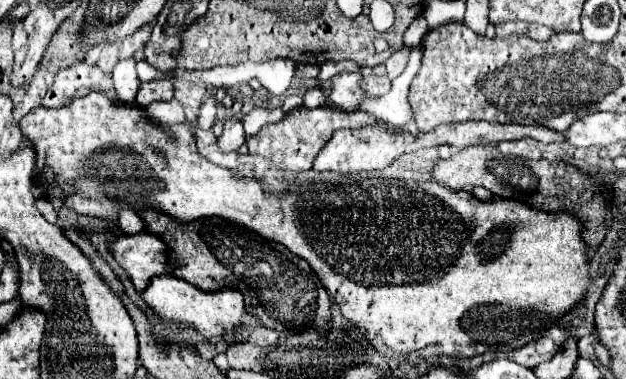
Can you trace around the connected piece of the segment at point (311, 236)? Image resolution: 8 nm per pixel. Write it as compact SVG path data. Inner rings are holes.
M90 92L88 96L72 100L68 106L62 108L46 108L38 106L30 110L22 120L20 120L20 130L22 134L34 144L36 152L36 172L34 180L40 184L40 188L46 192L54 186L68 184L74 188L74 194L66 198L66 206L72 208L78 214L86 216L96 216L100 220L118 220L118 208L114 206L114 200L124 200L132 208L140 208L140 204L152 204L152 208L162 208L170 218L178 222L192 222L198 218L206 216L220 216L238 224L244 224L264 236L266 240L274 240L284 244L290 252L296 256L308 260L314 268L314 272L320 276L324 286L328 286L330 296L336 304L340 304L342 314L360 326L360 330L368 336L368 340L380 350L380 340L396 354L410 354L414 350L428 348L428 352L434 348L436 354L448 354L448 356L458 356L458 358L472 358L476 354L486 354L486 352L500 352L500 350L516 350L526 346L528 342L538 340L544 336L548 326L556 326L572 308L580 304L584 294L588 292L592 284L592 250L584 242L584 228L580 228L580 220L572 216L570 212L544 212L538 208L532 208L524 202L510 200L510 198L494 198L488 202L476 200L470 192L464 190L450 190L444 188L436 182L402 182L402 180L390 180L390 178L380 178L374 172L360 172L360 174L342 174L334 176L334 184L310 184L310 186L298 186L296 192L284 192L284 194L272 194L262 188L260 182L256 180L244 180L236 178L228 168L220 168L200 154L196 154L196 144L194 144L194 134L190 132L188 124L174 124L174 126L162 126L156 124L154 120L148 118L146 108L138 104L122 104L122 102L112 102L104 94Z

